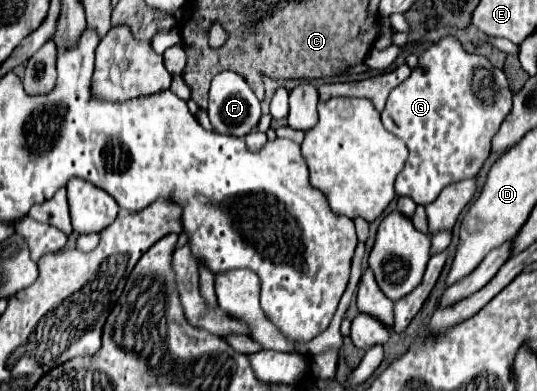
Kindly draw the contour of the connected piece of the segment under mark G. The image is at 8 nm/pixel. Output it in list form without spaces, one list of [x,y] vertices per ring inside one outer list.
[[[444,36],[418,58],[418,66],[410,76],[392,90],[386,108],[382,110],[382,124],[388,132],[402,138],[410,150],[404,170],[396,178],[396,194],[410,196],[416,204],[430,204],[440,190],[450,182],[474,178],[490,154],[490,140],[500,128],[502,120],[512,108],[512,90],[504,70],[490,64],[486,56],[470,54],[462,48],[456,36]]]

